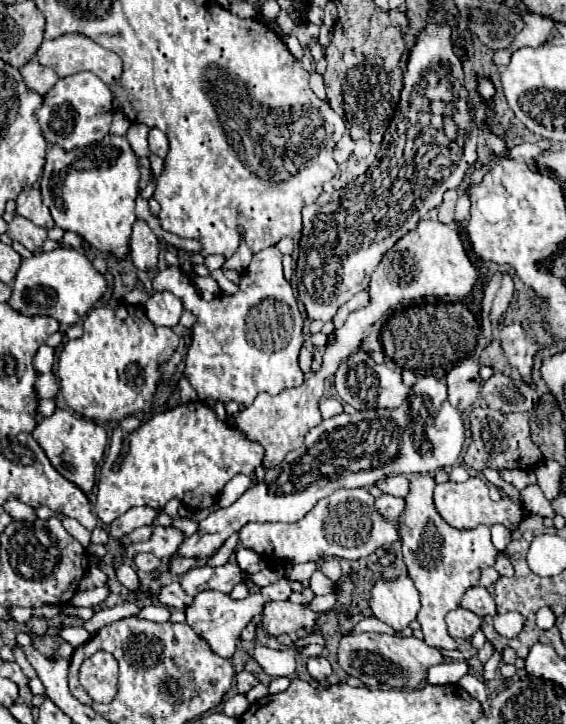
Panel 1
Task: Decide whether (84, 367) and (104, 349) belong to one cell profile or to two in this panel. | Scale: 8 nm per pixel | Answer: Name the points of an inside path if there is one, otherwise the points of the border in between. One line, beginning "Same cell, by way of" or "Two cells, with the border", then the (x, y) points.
Same cell, by way of (102, 367)

